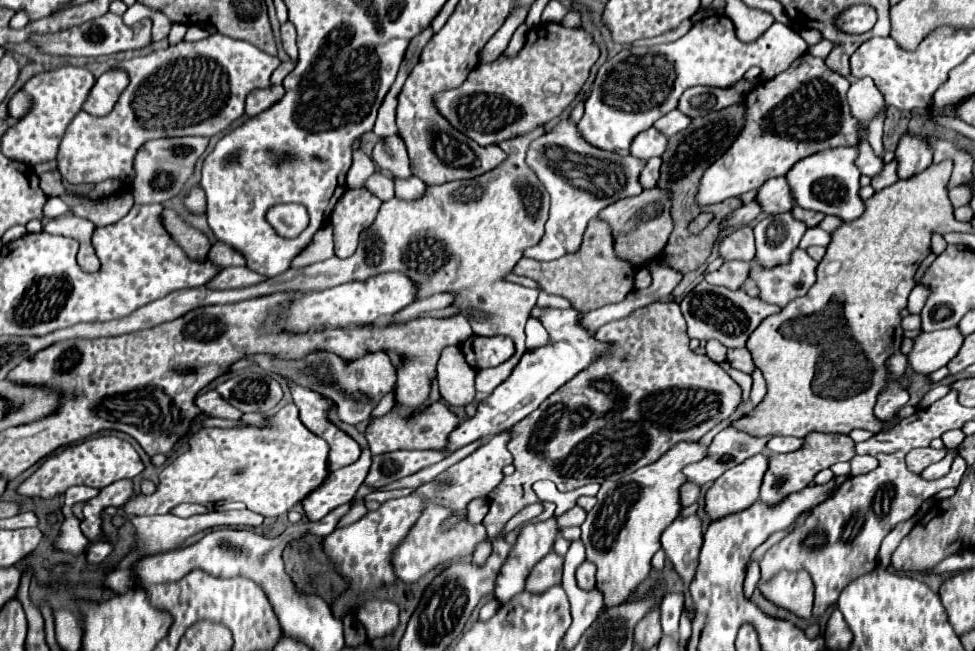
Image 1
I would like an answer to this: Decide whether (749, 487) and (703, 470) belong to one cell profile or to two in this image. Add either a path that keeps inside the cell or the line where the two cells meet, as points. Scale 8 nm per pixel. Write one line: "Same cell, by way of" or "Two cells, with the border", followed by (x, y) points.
Two cells, with the border (709, 485), (727, 472), (727, 470), (737, 466), (737, 464), (745, 462), (751, 456), (766, 452)

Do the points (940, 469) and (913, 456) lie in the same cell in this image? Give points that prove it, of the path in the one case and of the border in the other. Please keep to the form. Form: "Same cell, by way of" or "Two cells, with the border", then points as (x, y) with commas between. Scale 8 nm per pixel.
Two cells, with the border (921, 475), (921, 472), (927, 466), (934, 464), (936, 461), (943, 460), (947, 455), (948, 449)

